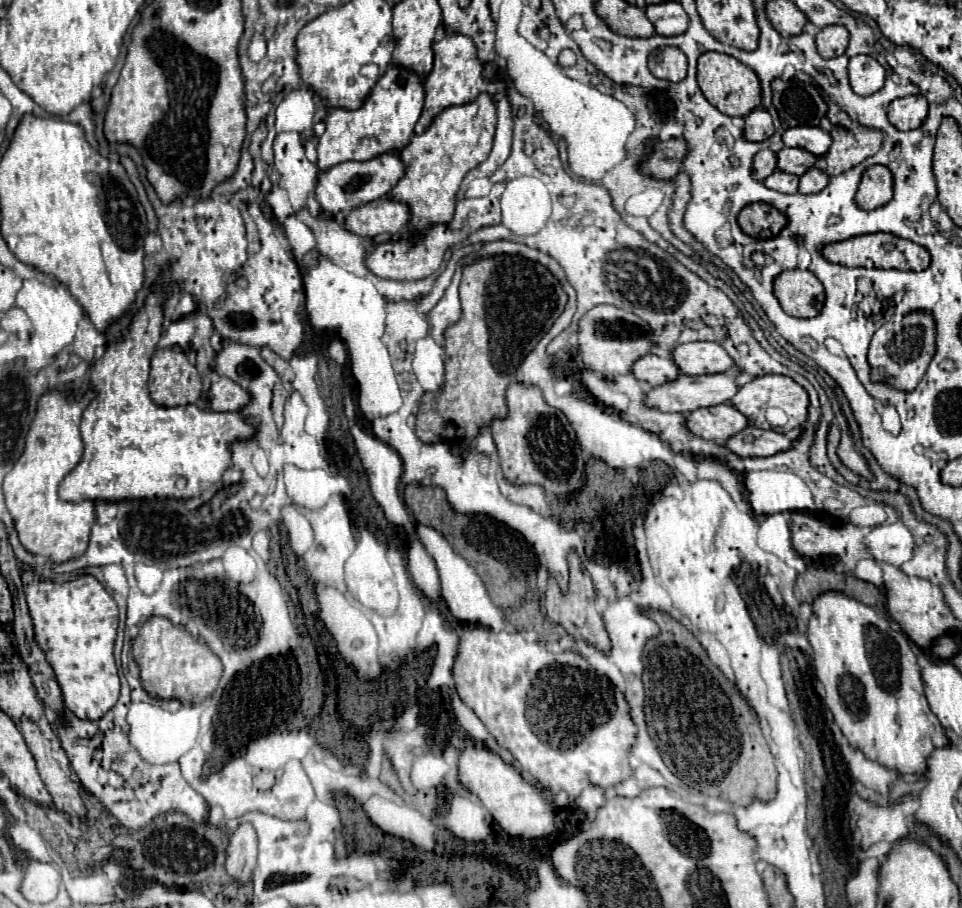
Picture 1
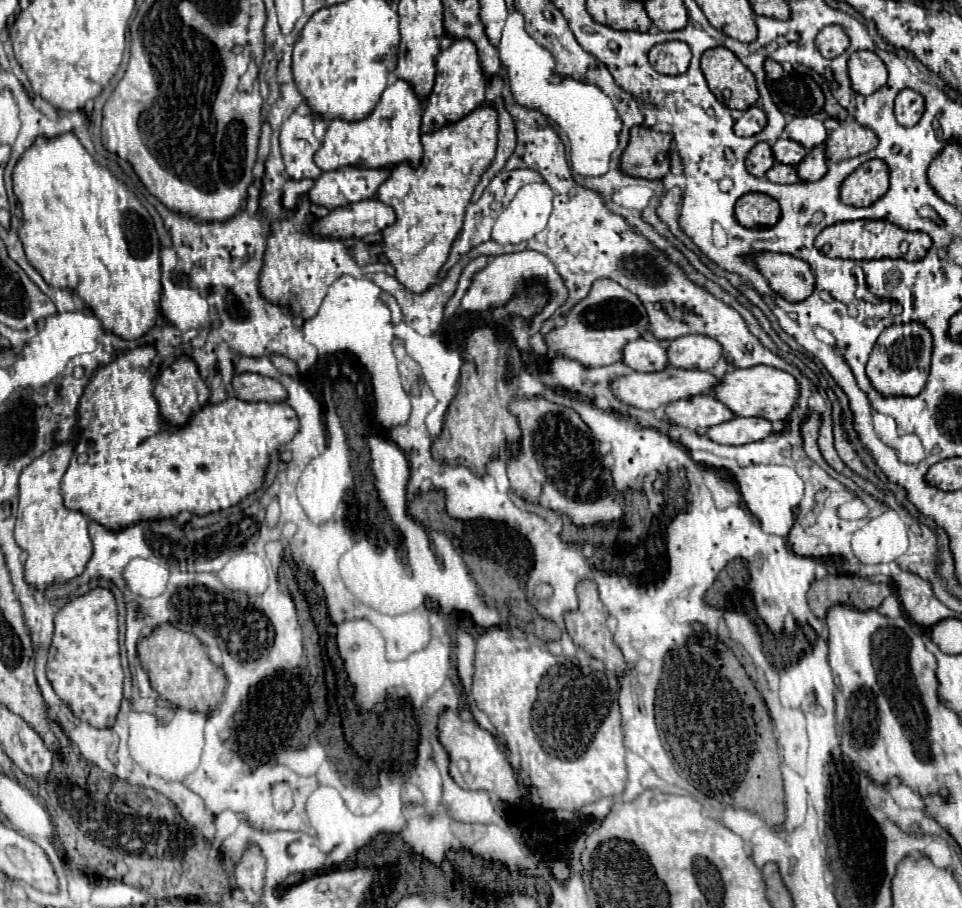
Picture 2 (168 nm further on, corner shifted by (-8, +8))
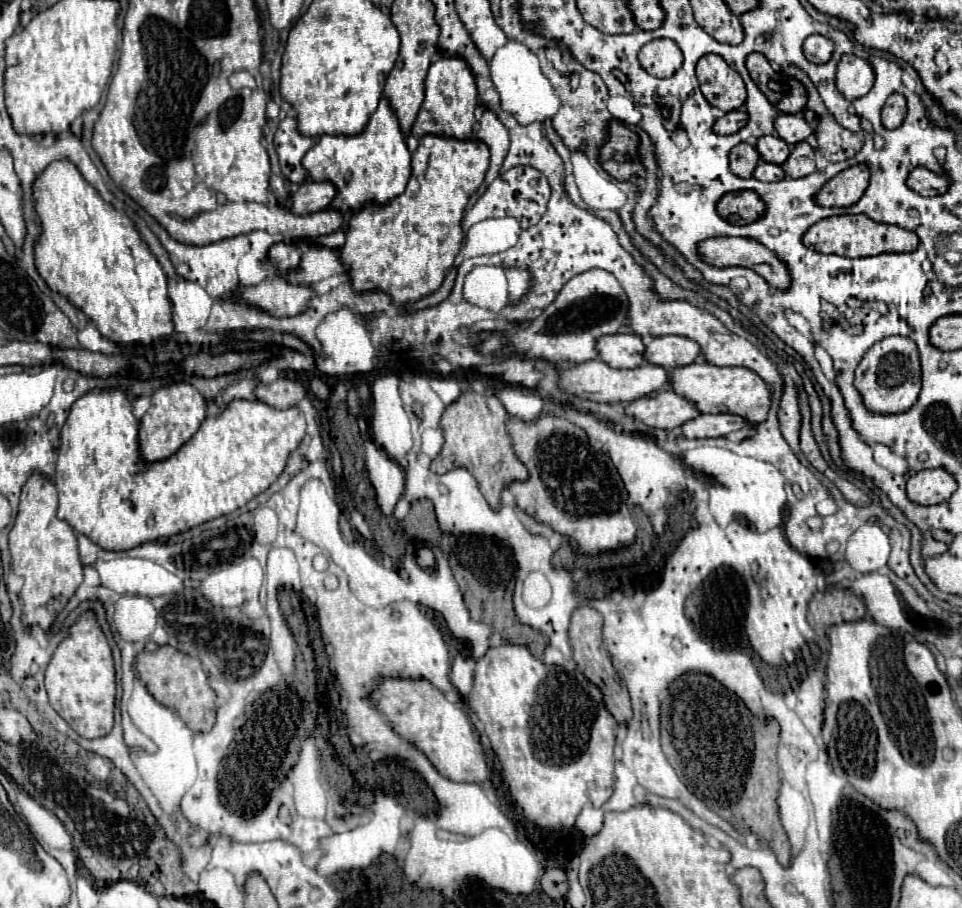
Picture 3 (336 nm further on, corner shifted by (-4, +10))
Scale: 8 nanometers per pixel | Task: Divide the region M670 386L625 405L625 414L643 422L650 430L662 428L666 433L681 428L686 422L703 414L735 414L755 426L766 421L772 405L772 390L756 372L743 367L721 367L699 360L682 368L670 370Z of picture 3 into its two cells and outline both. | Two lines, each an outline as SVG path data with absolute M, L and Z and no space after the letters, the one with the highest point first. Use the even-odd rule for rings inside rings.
M699 360L670 370L670 388L684 396L703 414L735 414L755 426L766 421L772 405L772 390L756 372L743 367L721 367Z
M670 387L629 402L624 407L625 414L643 422L652 431L655 431L654 428L662 428L662 433L673 428L681 428L686 422L698 418L701 414L692 402L676 394Z

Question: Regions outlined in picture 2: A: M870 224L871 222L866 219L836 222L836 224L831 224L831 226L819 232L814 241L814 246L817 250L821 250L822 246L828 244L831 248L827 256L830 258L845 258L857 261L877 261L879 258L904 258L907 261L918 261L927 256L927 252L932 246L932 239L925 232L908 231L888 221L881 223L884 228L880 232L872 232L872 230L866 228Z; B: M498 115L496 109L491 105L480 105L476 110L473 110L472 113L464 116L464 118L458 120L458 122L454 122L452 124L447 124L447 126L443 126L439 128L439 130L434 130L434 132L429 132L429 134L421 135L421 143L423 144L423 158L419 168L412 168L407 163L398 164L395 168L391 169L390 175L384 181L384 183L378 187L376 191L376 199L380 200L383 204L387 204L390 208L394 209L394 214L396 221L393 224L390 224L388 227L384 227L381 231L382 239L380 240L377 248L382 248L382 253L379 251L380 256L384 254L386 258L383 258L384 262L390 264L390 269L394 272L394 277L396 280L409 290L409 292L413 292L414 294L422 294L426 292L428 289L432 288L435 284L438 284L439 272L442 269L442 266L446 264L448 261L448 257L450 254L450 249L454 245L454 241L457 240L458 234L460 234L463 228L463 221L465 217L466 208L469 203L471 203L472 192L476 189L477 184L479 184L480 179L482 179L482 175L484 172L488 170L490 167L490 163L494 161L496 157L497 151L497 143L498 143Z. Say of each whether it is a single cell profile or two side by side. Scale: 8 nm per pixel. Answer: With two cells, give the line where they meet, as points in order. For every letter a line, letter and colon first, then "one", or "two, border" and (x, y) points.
A: one
B: one

